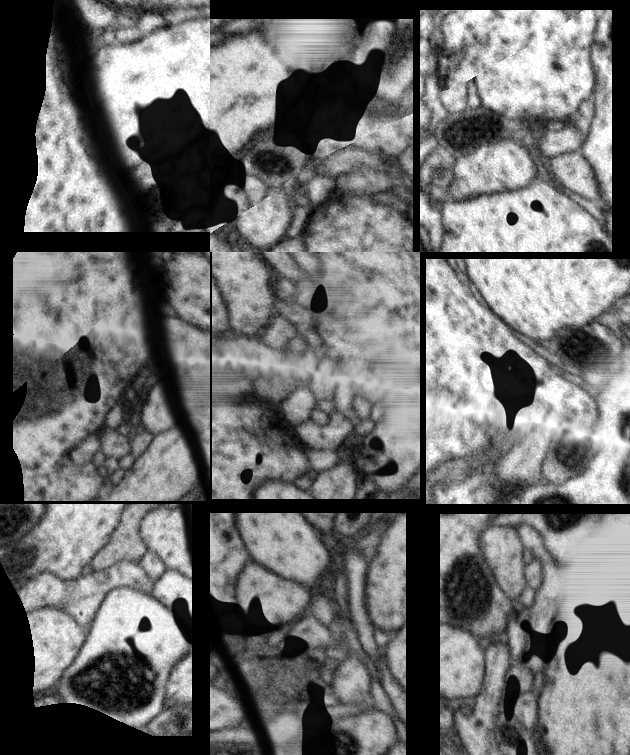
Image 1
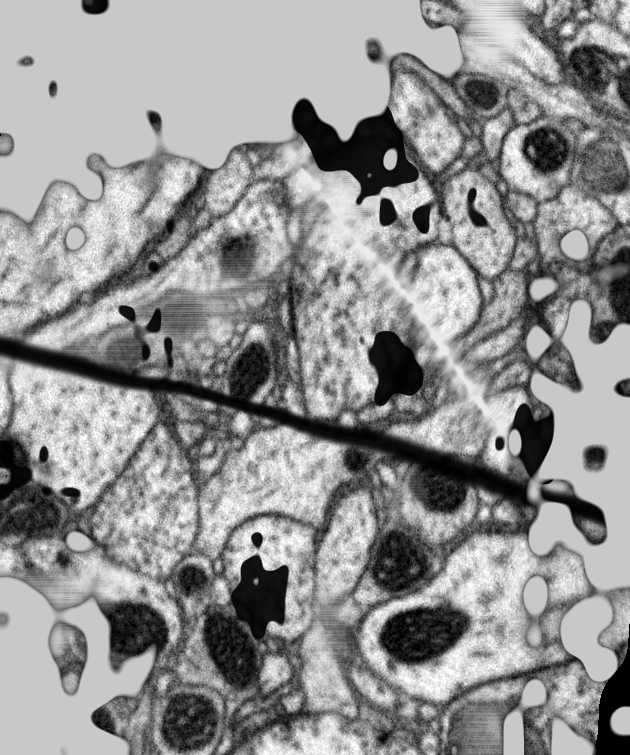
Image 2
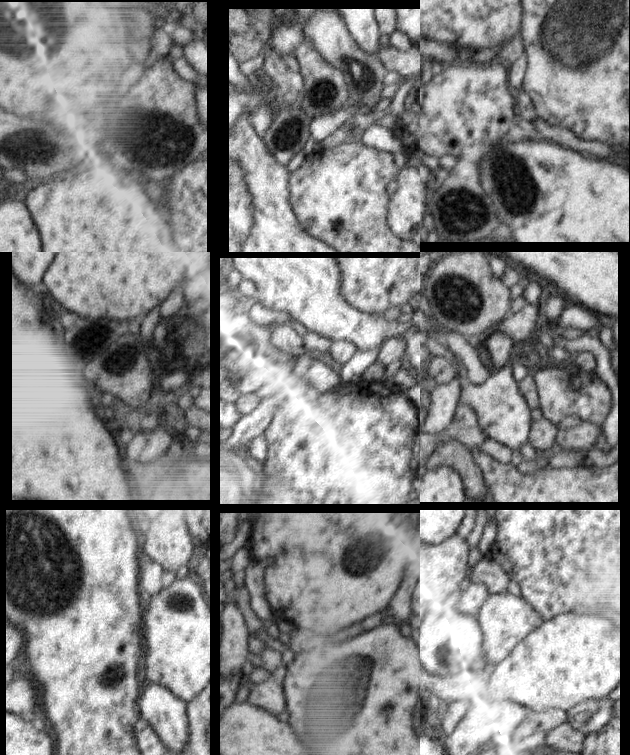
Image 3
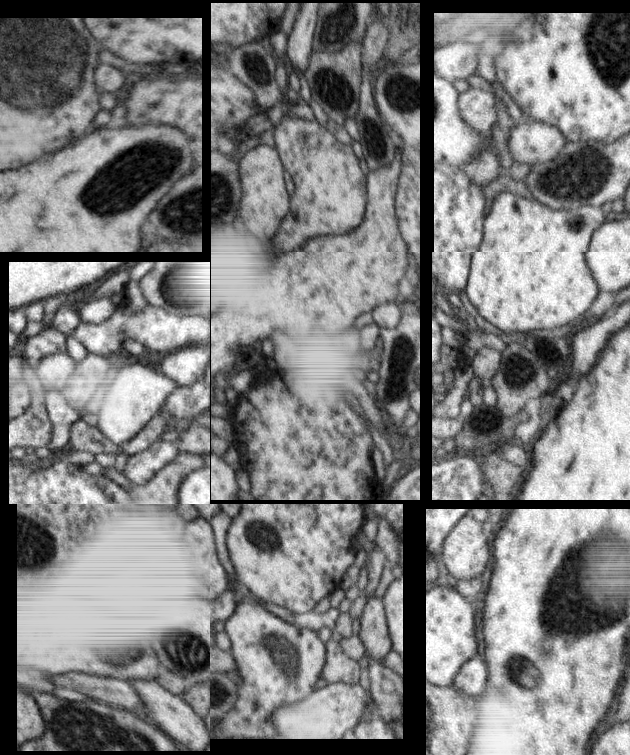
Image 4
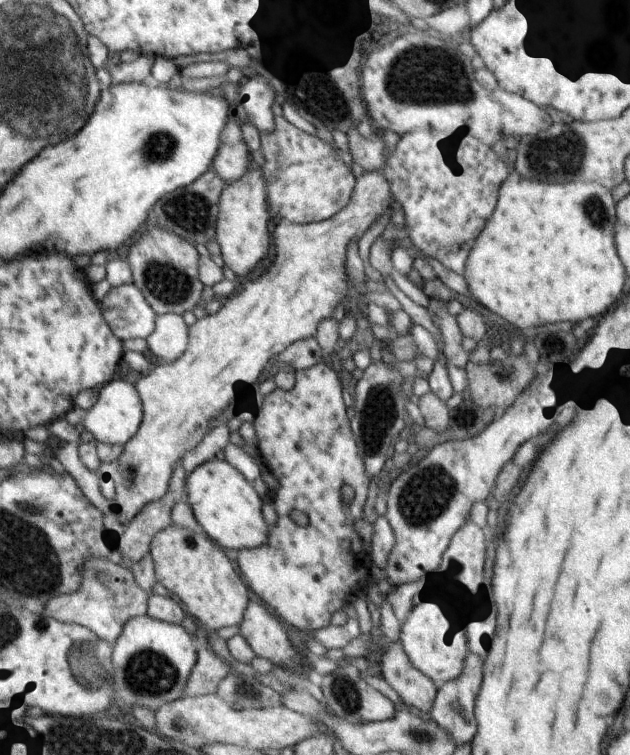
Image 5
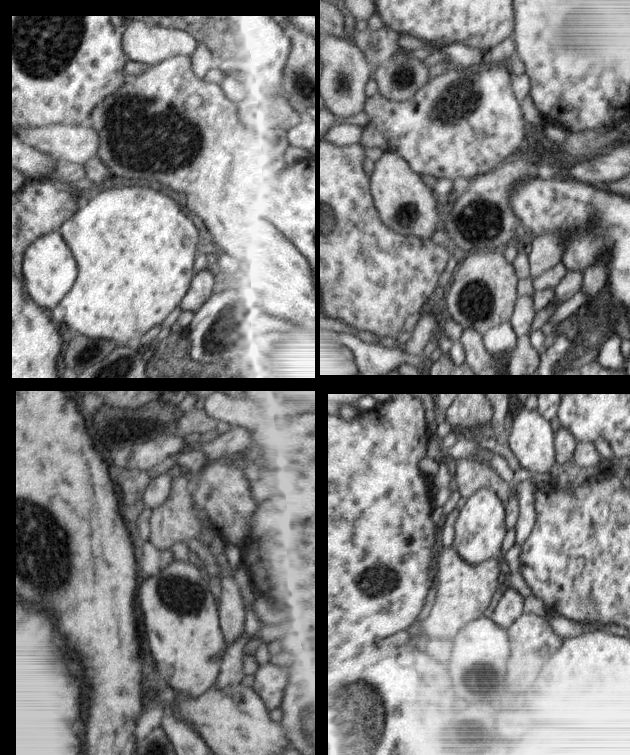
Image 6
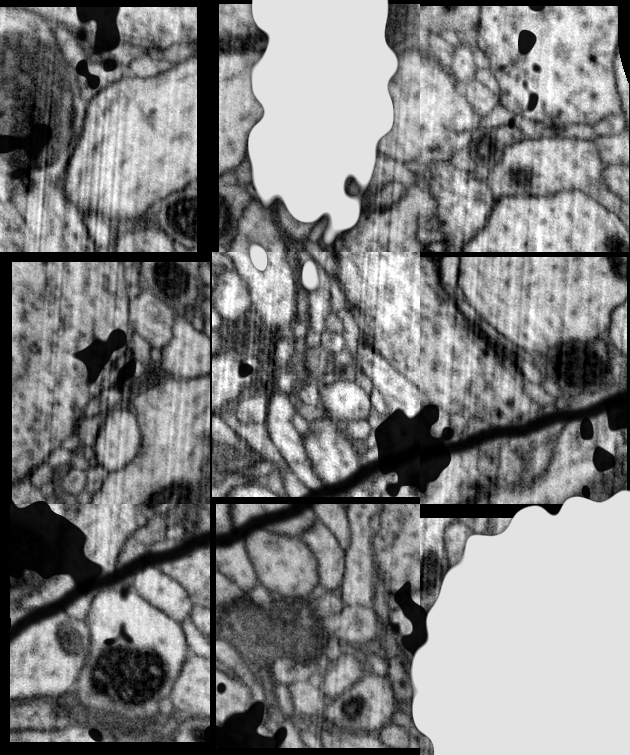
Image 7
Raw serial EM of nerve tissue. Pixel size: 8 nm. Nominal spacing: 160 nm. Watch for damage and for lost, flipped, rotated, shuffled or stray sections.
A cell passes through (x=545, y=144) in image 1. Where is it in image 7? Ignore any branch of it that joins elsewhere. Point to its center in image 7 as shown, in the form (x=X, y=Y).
(x=623, y=150)

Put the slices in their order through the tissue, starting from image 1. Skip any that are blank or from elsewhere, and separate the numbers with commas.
1, 7, 5, 2, 4, 3, 6

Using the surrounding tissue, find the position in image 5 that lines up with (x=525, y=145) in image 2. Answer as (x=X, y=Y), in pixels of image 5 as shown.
(x=177, y=662)

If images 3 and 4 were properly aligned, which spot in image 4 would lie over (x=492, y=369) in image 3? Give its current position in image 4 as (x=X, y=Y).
(x=142, y=363)

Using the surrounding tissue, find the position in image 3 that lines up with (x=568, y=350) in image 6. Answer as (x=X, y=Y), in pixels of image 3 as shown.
(x=554, y=354)

